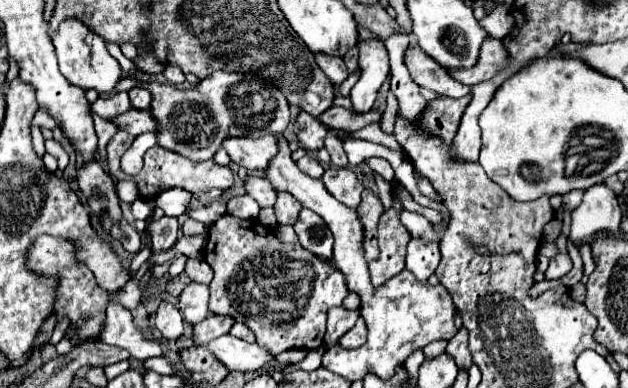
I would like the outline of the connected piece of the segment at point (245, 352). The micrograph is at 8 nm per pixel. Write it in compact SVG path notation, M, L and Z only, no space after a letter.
M225 334L209 344L213 354L227 366L227 370L239 370L239 372L257 372L263 366L267 366L275 356L265 348L255 344L249 344L245 340L233 338L231 334Z

